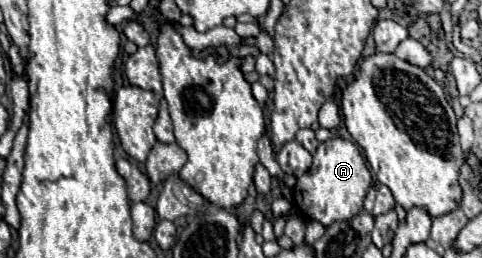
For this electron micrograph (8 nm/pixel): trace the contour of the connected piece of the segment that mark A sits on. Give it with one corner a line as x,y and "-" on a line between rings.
332,137
318,145
312,167
308,169
306,175
298,177
298,183
292,193
294,207
298,207
304,213
304,217
316,219
328,227
336,221
344,221
350,219
352,215
358,215
362,211
362,201
370,185
372,175
370,169
366,167
362,151
348,139

